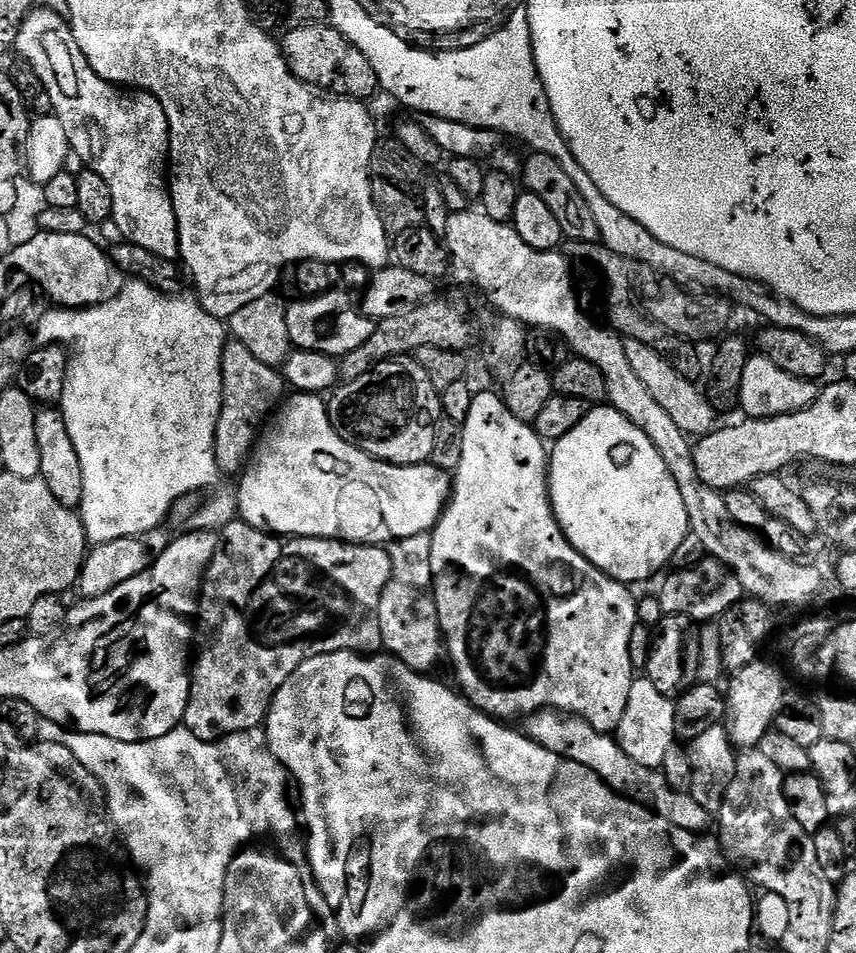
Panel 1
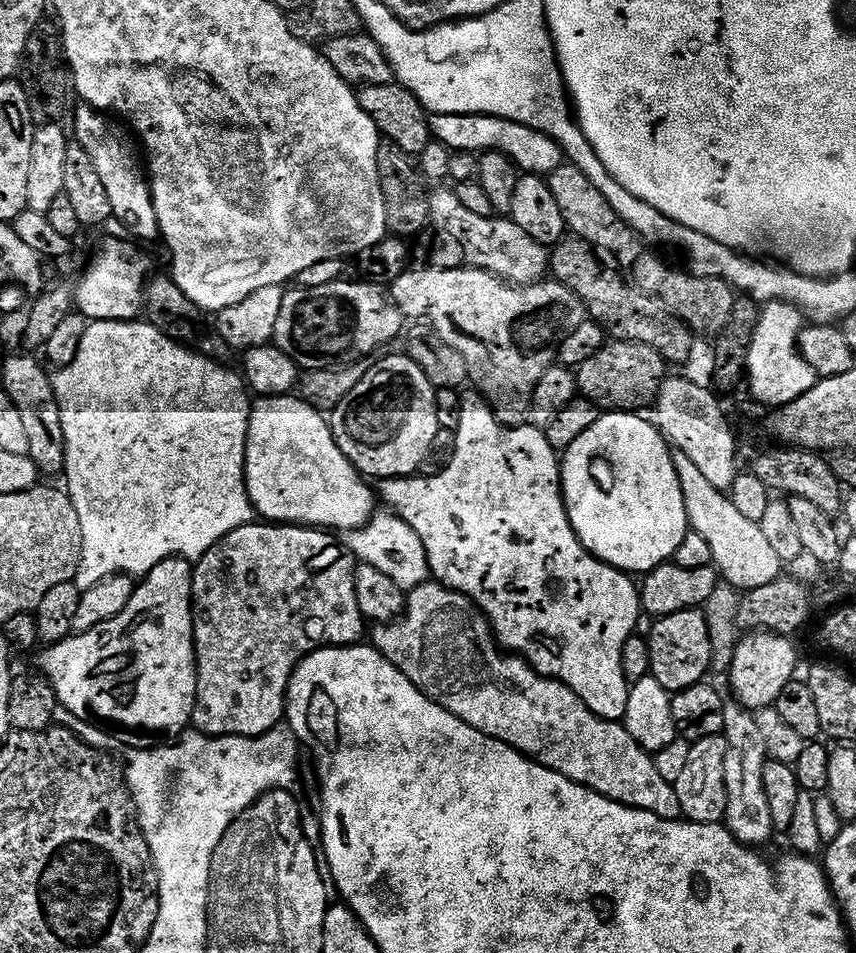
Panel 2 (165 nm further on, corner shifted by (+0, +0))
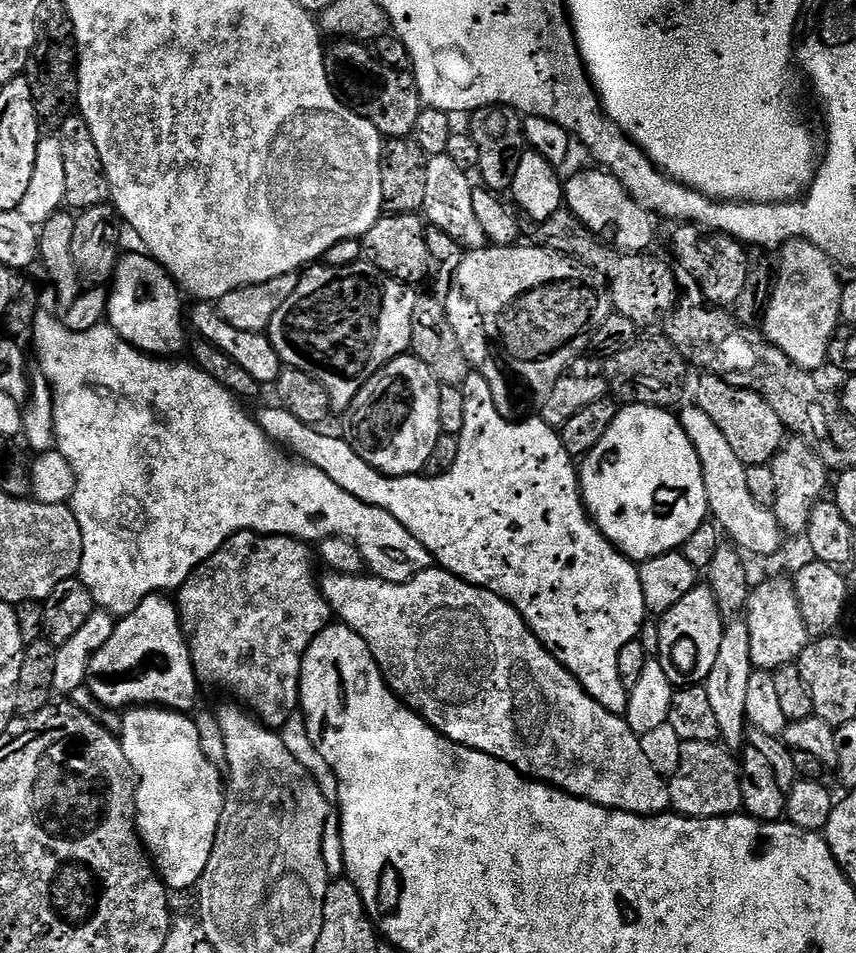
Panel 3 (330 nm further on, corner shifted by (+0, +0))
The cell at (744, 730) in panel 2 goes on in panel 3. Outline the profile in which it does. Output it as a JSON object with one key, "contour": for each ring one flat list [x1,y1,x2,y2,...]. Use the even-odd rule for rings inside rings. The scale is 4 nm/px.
{"contour":[[744,618,733,619,724,625,722,643,714,657,714,667,702,685,706,694,710,694,710,706,714,714,718,714,720,740,732,750,743,749,746,744,746,733,750,728,746,716,746,682,750,682,753,671,748,621]]}

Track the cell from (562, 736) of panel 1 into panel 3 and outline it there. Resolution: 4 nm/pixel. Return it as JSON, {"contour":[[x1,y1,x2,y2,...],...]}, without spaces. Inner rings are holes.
{"contour":[[439,566,428,568,404,584,381,580,379,576,371,574,343,576,340,572,332,572,325,580,323,577,319,585,321,594,332,608,333,617,350,630,354,630,354,634,358,634,362,642,366,642,380,675,383,676,384,683,388,685,391,692,412,711,417,712,431,728,441,732,447,740,478,750,496,760,502,760,514,770,518,770,521,776,550,784,553,788,560,788,572,796,579,796,582,800,601,804,604,808,617,808,639,816,659,816,672,808,672,790,669,781,660,776,658,770,654,770,654,766,650,766,646,754,642,754,640,736,629,726,627,719,624,716,614,715,594,698,590,698,590,694,586,694,586,690,581,688,579,682,560,665,551,652,545,648,543,642,533,634,528,623,522,618,522,614,518,614,516,607,503,600,498,594,485,588,476,588,473,584,460,580,452,572,446,572]]}

